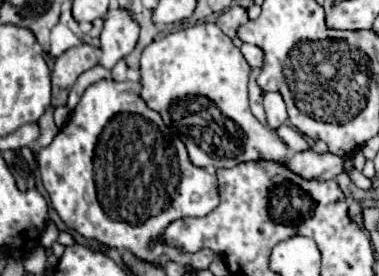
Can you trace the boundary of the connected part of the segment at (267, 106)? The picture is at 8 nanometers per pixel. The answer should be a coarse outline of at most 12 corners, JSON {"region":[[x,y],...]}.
{"region":[[280,92],[264,94],[268,126],[274,130],[288,120]]}

